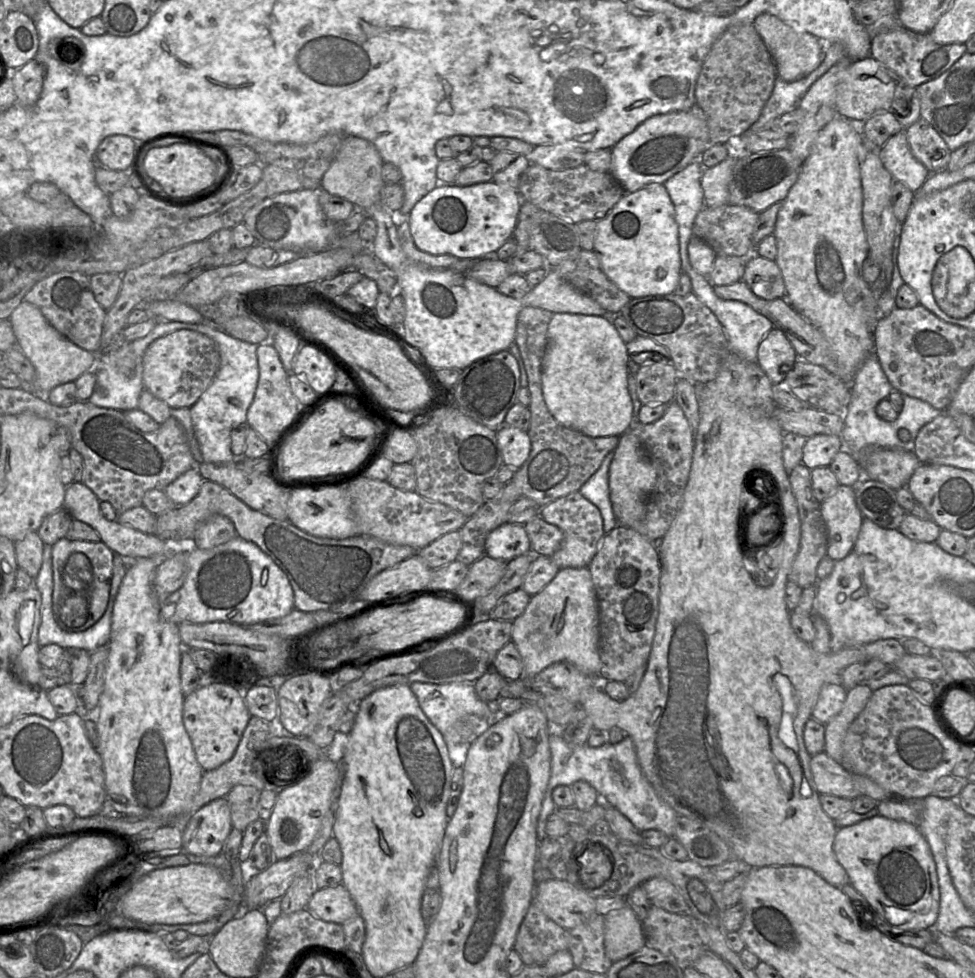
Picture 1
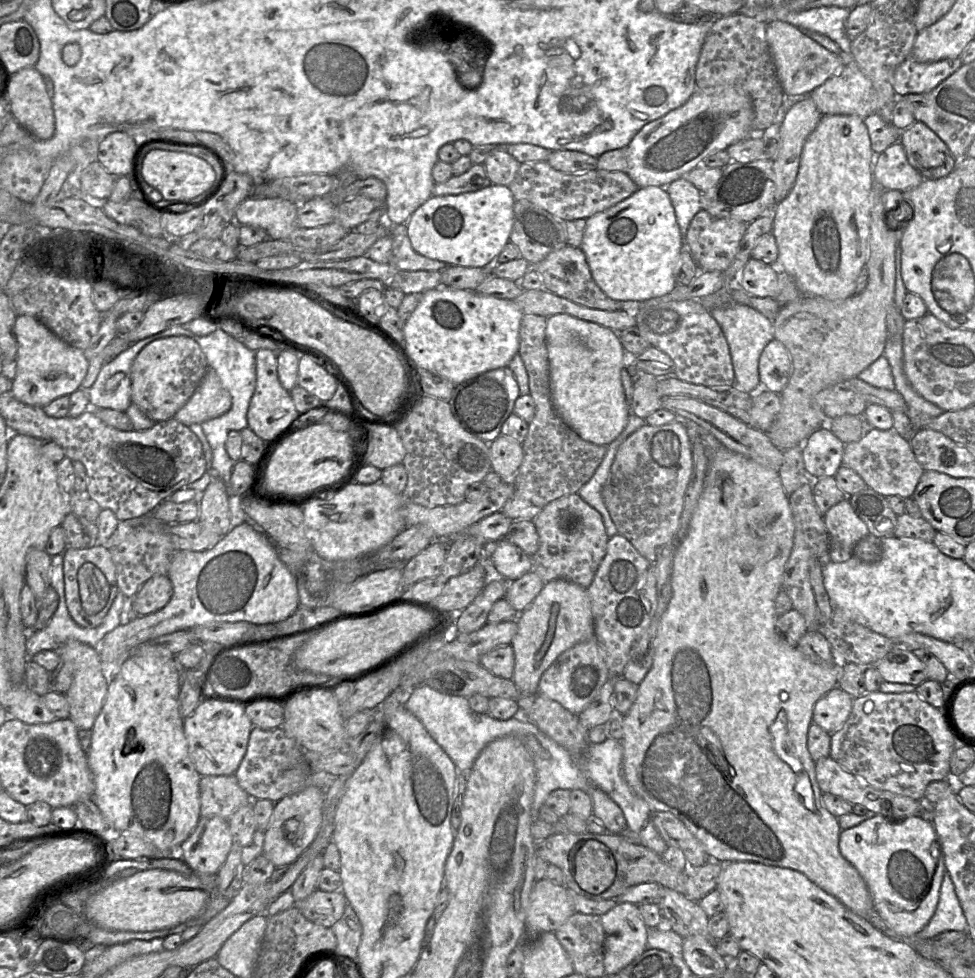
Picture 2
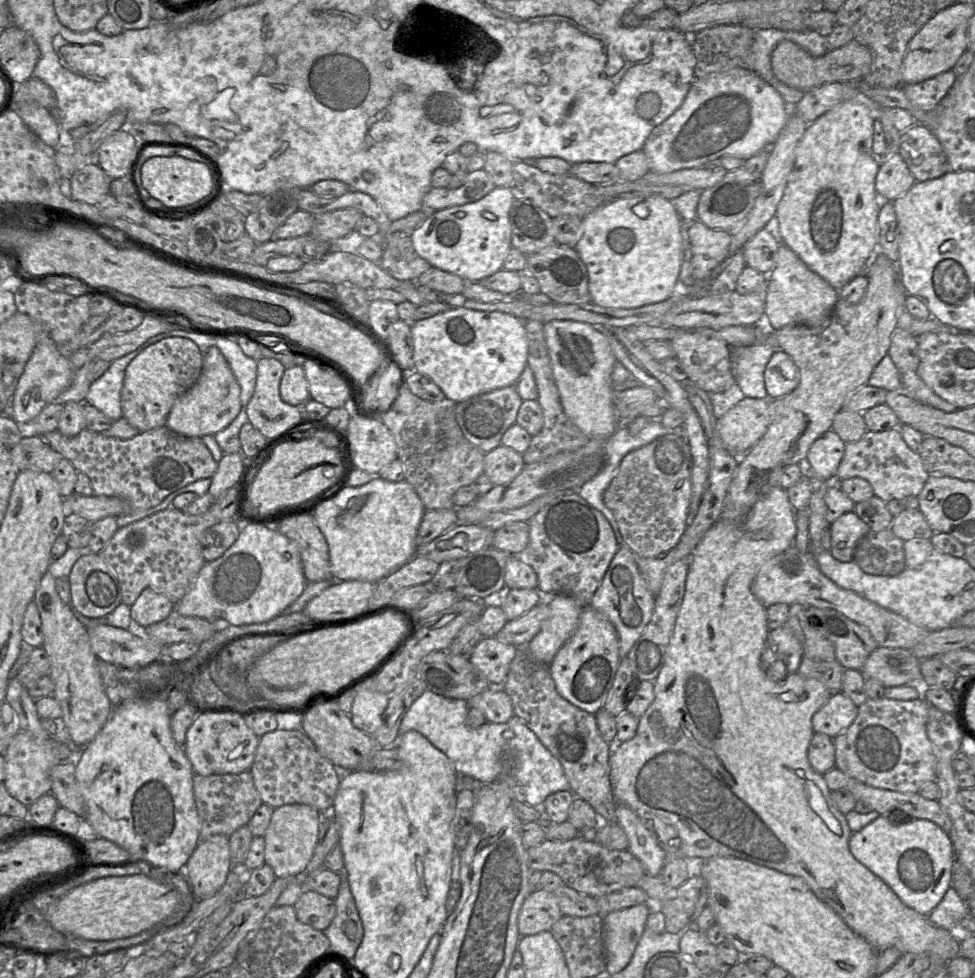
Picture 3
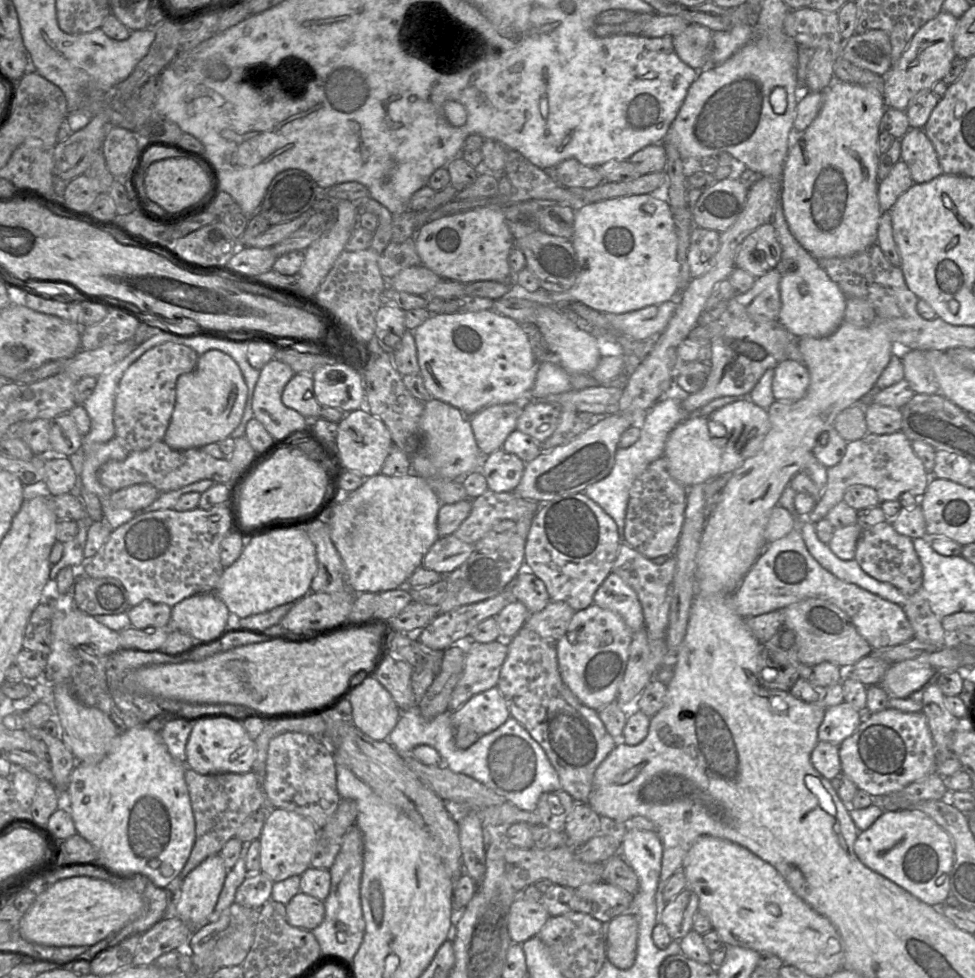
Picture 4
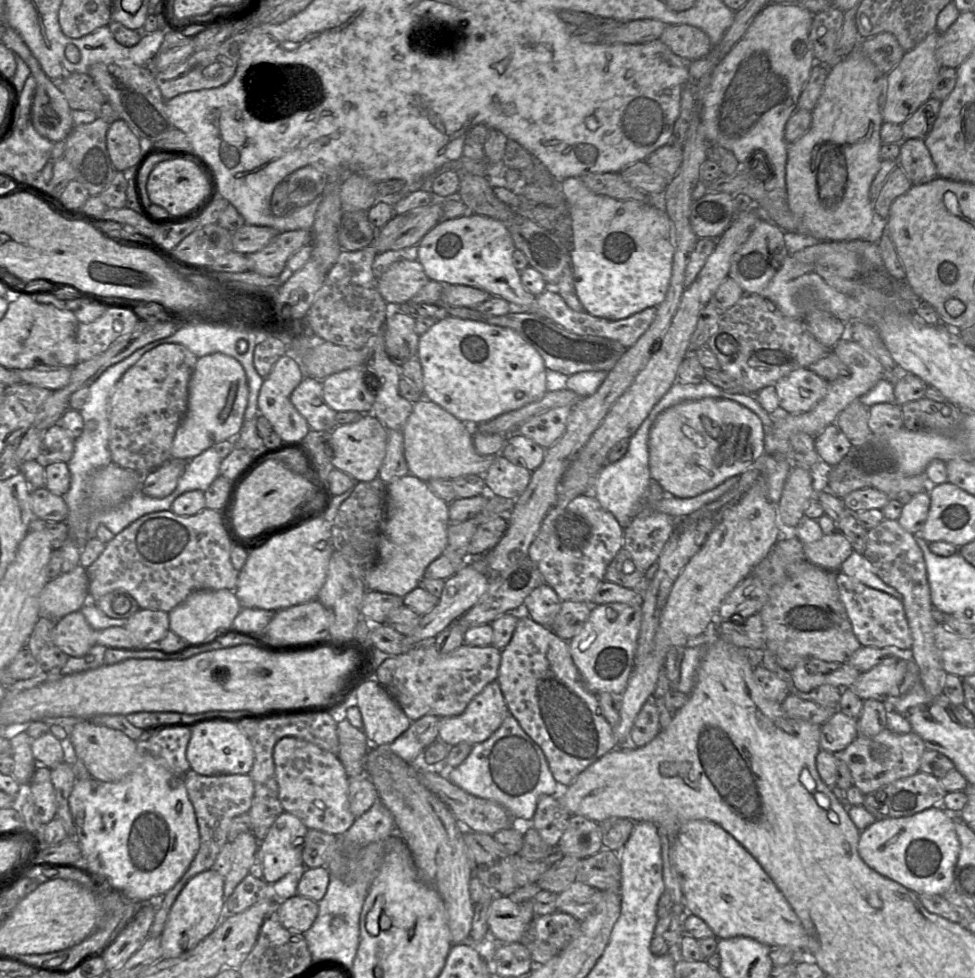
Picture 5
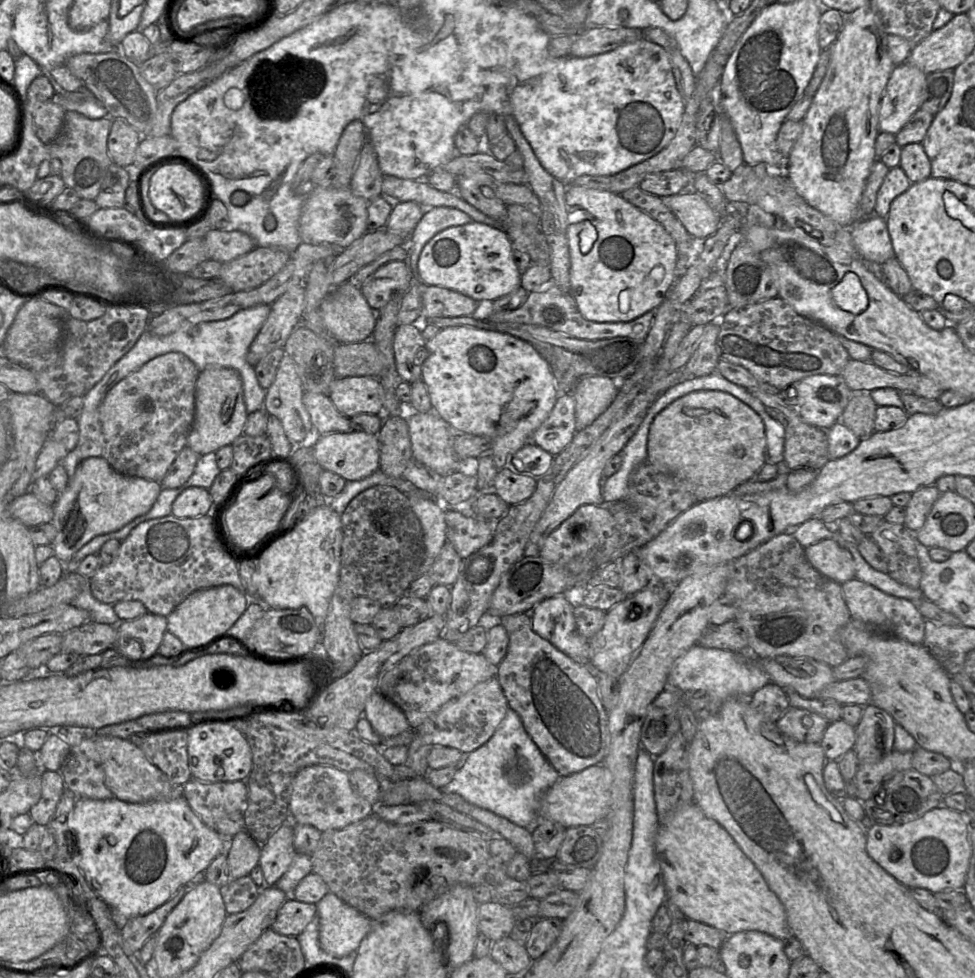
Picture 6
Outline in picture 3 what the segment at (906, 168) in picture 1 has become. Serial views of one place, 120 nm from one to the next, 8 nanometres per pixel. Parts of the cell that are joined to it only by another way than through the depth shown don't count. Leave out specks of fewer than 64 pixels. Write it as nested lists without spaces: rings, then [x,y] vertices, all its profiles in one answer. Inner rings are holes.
[[[896,152],[880,164],[875,188],[880,199],[894,201],[916,182],[902,156]]]

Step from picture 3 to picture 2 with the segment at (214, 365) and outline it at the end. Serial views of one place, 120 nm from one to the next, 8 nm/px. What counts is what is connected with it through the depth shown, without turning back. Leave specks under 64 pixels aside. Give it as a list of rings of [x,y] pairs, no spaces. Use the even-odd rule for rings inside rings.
[[[208,367],[196,391],[174,418],[188,427],[191,424],[202,424],[225,414],[231,404],[230,393],[224,388],[216,372]]]

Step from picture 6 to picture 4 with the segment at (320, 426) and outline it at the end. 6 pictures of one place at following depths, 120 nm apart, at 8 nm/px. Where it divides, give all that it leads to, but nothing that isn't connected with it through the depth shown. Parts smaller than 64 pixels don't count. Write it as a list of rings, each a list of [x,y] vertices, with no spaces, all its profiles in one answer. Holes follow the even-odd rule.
[[[295,374],[285,386],[281,400],[305,418],[320,418],[322,406],[314,395],[312,374]]]

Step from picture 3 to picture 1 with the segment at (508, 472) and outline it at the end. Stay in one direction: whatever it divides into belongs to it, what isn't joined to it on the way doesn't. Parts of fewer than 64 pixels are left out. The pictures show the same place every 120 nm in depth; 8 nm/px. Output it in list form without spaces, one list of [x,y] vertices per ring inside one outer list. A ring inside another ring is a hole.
[[[502,425],[497,430],[497,441],[505,465],[520,468],[531,452],[528,432]]]

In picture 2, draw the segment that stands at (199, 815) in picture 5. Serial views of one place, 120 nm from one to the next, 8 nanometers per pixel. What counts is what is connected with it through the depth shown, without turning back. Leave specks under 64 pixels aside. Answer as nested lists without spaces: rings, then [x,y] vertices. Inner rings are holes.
[[[234,774],[201,776],[199,788],[202,817],[218,816],[228,820],[237,809],[253,803],[252,798],[239,786]]]

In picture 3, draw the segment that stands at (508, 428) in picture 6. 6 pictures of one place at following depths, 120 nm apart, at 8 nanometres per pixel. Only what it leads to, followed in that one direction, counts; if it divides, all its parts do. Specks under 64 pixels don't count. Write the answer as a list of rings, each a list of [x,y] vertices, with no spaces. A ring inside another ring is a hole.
[[[453,307],[411,325],[414,369],[429,376],[453,402],[515,386],[527,366],[524,321],[503,312]]]

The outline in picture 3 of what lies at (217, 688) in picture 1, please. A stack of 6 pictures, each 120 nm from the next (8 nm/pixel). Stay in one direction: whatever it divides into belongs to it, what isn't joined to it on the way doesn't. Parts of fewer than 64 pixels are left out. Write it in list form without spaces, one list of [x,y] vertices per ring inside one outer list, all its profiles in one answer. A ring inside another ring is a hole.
[[[199,712],[187,730],[184,752],[194,773],[239,774],[250,770],[258,744],[259,737],[247,726],[245,717],[234,712]]]

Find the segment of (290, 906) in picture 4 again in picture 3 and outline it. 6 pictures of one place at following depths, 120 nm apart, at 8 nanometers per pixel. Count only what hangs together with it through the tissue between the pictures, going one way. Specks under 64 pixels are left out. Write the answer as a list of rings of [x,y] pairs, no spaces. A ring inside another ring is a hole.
[[[305,888],[293,905],[297,919],[319,931],[325,930],[336,914],[335,900]]]

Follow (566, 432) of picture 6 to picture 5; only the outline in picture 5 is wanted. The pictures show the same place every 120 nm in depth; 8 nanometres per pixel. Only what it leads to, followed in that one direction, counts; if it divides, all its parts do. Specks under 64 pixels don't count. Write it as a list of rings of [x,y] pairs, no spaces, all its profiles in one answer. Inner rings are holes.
[[[560,407],[526,421],[518,434],[549,449],[565,433],[571,407]]]

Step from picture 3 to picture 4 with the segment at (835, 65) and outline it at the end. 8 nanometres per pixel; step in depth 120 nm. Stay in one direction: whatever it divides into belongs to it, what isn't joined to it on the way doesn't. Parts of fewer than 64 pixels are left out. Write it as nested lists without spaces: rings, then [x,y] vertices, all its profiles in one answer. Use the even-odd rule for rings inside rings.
[[[872,29],[844,42],[843,57],[853,65],[886,76],[892,68],[891,42],[886,32]]]

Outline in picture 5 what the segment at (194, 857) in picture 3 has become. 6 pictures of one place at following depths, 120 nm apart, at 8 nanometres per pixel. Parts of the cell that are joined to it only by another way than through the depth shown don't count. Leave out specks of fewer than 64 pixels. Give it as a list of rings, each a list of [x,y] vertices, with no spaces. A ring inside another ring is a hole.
[[[214,869],[191,878],[173,903],[160,936],[162,958],[177,958],[211,934],[225,916],[224,877]]]

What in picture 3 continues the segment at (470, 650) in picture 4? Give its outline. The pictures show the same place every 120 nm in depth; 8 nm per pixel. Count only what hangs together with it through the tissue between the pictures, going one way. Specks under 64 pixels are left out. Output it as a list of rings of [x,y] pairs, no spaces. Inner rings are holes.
[[[495,637],[482,638],[469,660],[492,687],[502,687],[517,649],[516,646],[502,643]]]

